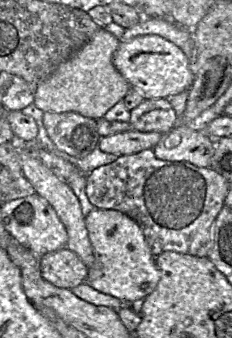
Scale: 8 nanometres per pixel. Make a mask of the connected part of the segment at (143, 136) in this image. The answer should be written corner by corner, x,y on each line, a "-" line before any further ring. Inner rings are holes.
134,129
100,137
98,147
105,153
117,156
130,155
153,149
162,138
159,132
140,132

